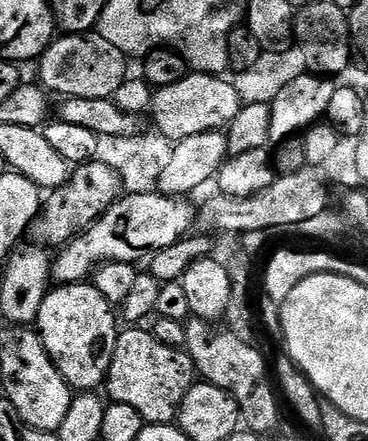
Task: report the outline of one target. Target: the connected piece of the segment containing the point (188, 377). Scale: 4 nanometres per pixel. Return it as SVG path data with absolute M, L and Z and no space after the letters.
M128 327L128 330L121 332L116 339L114 355L110 359L108 376L106 378L106 390L109 398L118 403L126 403L126 407L134 407L138 415L149 425L171 425L179 418L180 404L186 397L186 391L197 380L196 364L188 356L183 348L175 349L166 343L162 343L147 328Z

